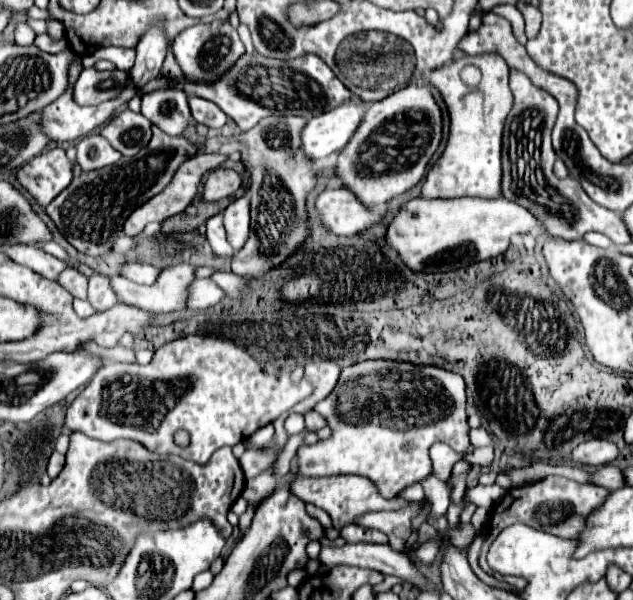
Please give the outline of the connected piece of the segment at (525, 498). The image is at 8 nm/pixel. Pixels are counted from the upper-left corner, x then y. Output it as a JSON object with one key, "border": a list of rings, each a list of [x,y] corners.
{"border":[[[548,476],[540,482],[526,484],[522,488],[510,488],[508,494],[504,496],[504,500],[494,506],[494,510],[488,518],[486,540],[484,540],[484,546],[482,546],[480,556],[478,556],[478,566],[486,572],[488,546],[494,542],[494,538],[500,530],[504,530],[506,526],[516,524],[516,522],[532,526],[532,528],[542,530],[542,532],[550,532],[550,534],[560,536],[560,538],[578,536],[578,532],[584,528],[584,522],[586,522],[588,514],[592,512],[592,508],[600,506],[600,502],[606,498],[606,494],[610,494],[610,490],[600,488],[596,484],[578,484],[574,480],[560,478],[560,476]]]}

